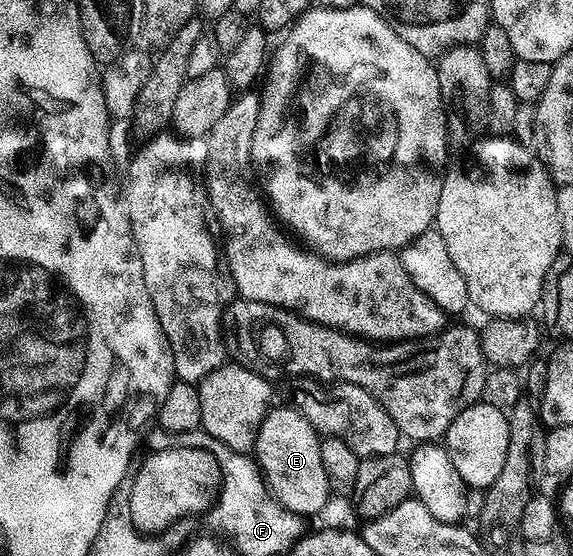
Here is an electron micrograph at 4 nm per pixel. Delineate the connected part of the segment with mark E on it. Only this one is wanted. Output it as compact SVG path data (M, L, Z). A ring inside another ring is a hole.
M292 407L270 408L259 427L253 448L257 468L265 478L269 492L287 511L302 515L317 513L331 500L327 473L323 471L321 442L317 430L307 423L298 409Z

